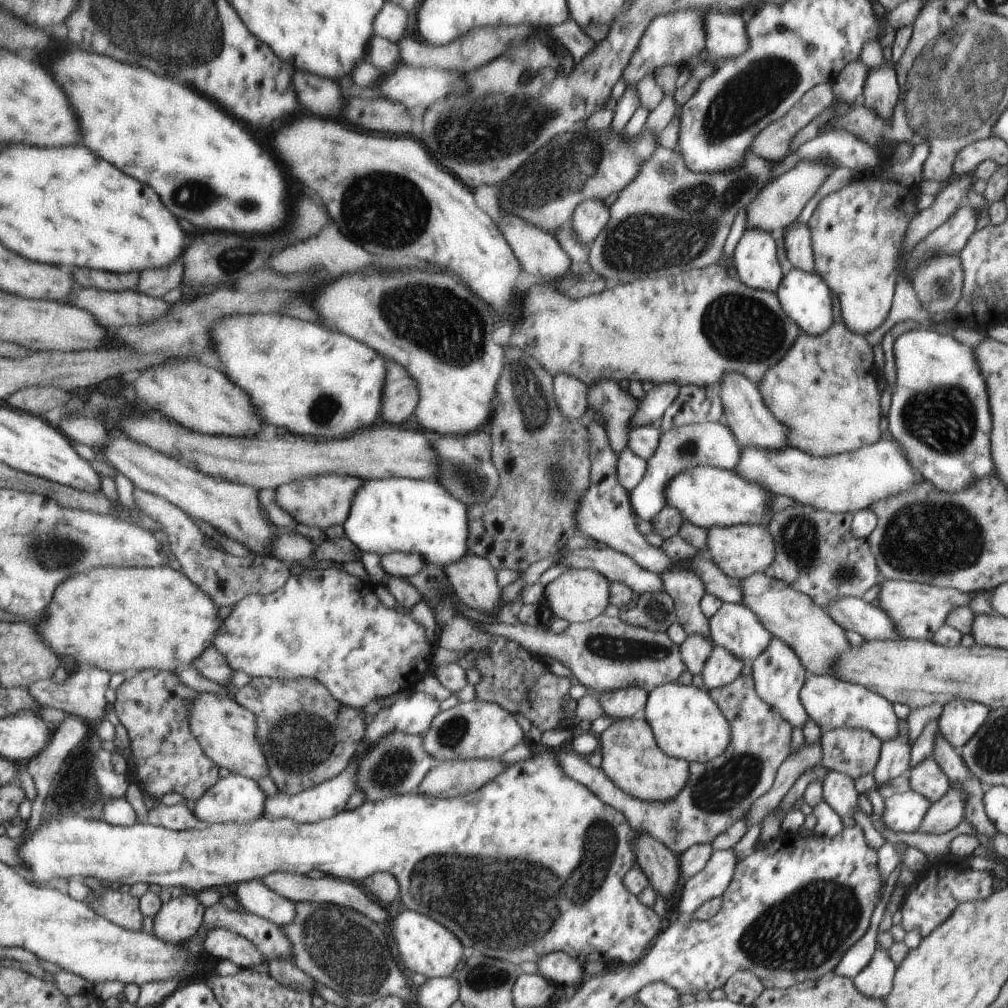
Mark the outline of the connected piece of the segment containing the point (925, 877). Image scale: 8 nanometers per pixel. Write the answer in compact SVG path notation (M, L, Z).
M938 858L937 862L929 863L926 866L926 870L922 872L919 880L909 887L907 893L904 896L901 904L902 920L900 926L908 932L910 930L916 930L920 932L920 936L928 937L937 926L940 926L946 919L954 913L954 910L958 909L962 903L966 901L984 901L990 894L992 894L992 873L989 870L975 871L969 866L959 866L954 861L946 861L945 858Z

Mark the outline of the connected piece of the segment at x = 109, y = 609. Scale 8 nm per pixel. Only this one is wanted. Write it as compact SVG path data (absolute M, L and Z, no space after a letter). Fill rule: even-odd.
M170 566L163 567L94 567L92 570L87 570L85 573L75 574L70 577L68 582L62 584L62 590L56 592L54 602L49 606L48 615L45 620L40 623L38 632L43 635L43 639L62 657L70 656L74 658L75 662L82 665L97 666L105 671L110 671L112 674L121 672L125 675L132 673L141 673L148 669L160 669L163 671L177 671L183 670L187 667L192 667L197 661L198 657L205 654L206 649L212 648L216 642L216 636L221 633L221 628L225 623L220 620L220 614L216 600L212 595L197 583L193 581L184 571L174 570Z

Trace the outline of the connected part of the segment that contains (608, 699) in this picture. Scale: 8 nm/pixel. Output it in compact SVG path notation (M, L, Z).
M640 687L603 692L598 700L603 712L612 718L625 719L640 717L647 703L647 692Z

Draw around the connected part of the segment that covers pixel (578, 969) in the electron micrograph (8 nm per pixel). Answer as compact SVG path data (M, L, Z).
M564 951L550 953L537 962L538 972L555 988L580 986L586 976L584 966Z

